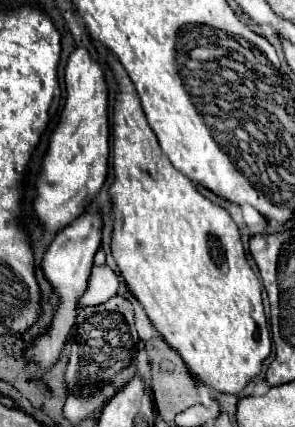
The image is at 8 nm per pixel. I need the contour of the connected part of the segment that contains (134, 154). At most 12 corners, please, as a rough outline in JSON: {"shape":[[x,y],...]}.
{"shape":[[126,69],[112,255],[190,373],[272,353],[230,213],[164,157]]}

